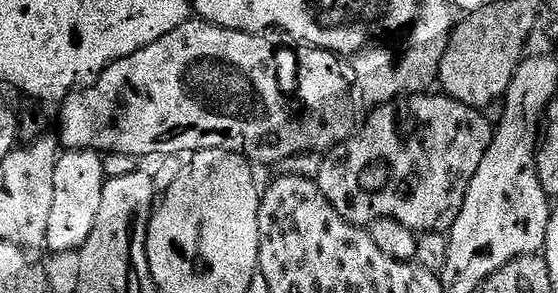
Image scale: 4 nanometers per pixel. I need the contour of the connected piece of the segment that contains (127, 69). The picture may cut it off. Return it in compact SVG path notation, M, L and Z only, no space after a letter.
M190 19L184 21L175 31L167 31L163 39L155 39L153 43L142 49L137 49L131 55L111 63L98 75L96 81L87 89L78 89L69 94L60 102L61 109L61 133L59 141L66 150L91 149L102 155L109 153L122 153L135 156L138 159L146 159L153 155L192 155L201 153L204 149L230 149L233 153L240 153L249 158L250 162L262 161L265 165L276 166L279 161L289 156L306 153L324 154L334 145L343 143L349 136L356 133L359 128L359 117L355 108L354 94L351 92L350 82L341 70L338 54L328 53L326 49L316 49L313 45L302 44L294 47L284 40L272 41L272 36L260 33L244 33L234 29L224 29L218 25L212 25L209 21Z

